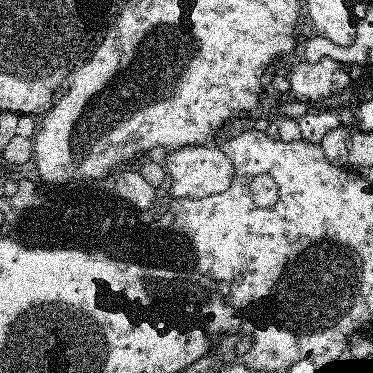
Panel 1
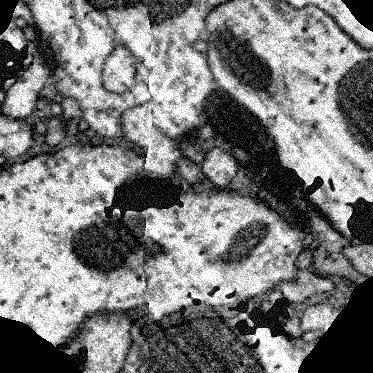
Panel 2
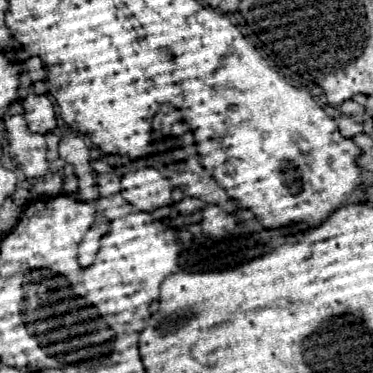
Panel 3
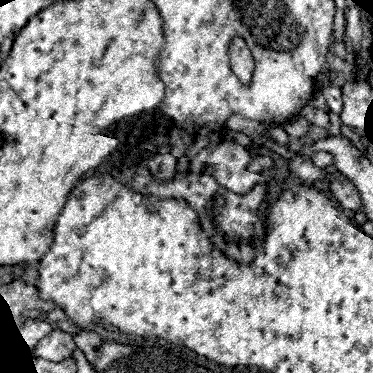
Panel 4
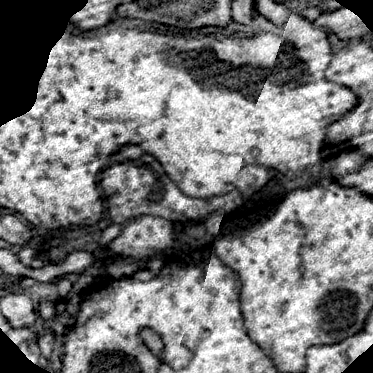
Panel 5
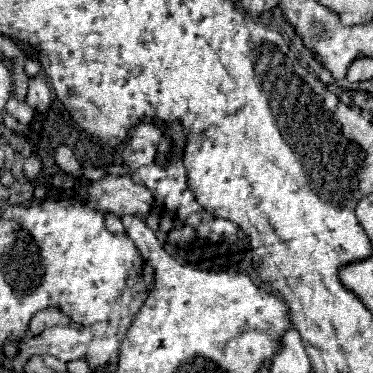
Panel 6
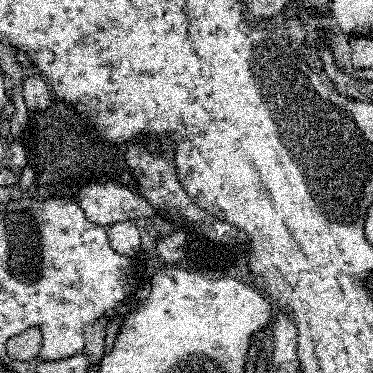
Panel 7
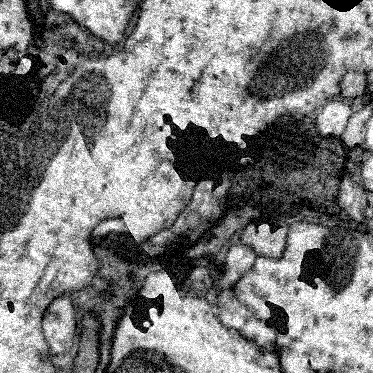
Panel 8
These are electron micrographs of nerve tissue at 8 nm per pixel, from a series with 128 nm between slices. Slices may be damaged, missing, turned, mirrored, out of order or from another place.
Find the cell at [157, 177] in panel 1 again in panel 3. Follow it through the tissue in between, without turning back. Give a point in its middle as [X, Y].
[189, 206]

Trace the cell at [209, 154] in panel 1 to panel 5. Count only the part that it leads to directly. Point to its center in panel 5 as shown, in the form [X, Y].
[142, 237]

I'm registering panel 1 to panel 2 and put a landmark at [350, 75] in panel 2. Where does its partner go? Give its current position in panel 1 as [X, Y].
[98, 354]

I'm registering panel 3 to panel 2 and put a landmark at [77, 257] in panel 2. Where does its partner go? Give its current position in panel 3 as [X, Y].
[154, 42]

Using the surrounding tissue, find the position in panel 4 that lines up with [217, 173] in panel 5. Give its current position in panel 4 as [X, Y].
[156, 206]

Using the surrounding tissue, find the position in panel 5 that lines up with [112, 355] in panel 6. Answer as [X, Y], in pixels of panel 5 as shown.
[250, 350]

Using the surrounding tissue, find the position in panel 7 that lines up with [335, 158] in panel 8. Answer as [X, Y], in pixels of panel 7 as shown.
[30, 133]

